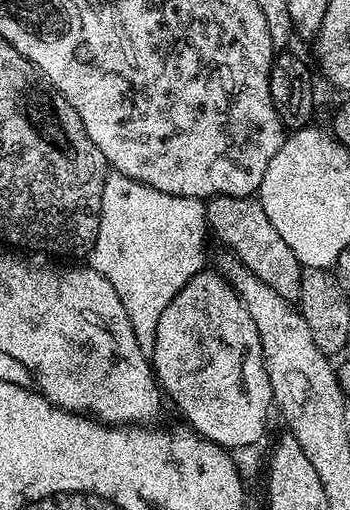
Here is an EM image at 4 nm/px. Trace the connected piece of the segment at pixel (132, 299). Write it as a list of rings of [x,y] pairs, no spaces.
[[[122,182],[115,186],[113,183],[112,192],[102,195],[98,231],[88,254],[88,262],[96,272],[106,277],[112,288],[116,288],[116,296],[120,296],[124,312],[128,312],[132,332],[136,332],[136,344],[140,344],[143,355],[150,356],[153,355],[156,344],[156,324],[160,324],[164,308],[168,308],[168,304],[178,295],[180,288],[184,288],[186,281],[201,274],[207,265],[206,250],[202,247],[206,242],[206,234],[208,235],[207,203],[201,198],[181,198],[175,194],[165,194],[143,182],[134,182],[134,190],[126,190],[127,183]]]

